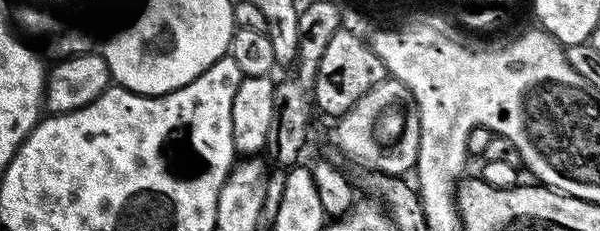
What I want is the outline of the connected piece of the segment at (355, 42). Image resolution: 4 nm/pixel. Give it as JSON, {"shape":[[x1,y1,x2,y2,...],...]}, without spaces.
{"shape":[[341,29,328,42,324,55,320,59,319,71,312,88,312,103,326,115,343,117,349,115,362,97,374,86,388,78,384,61,370,47,361,34]]}

